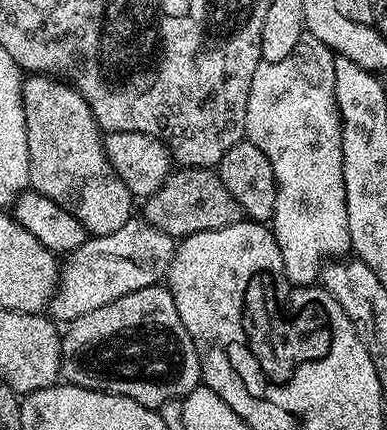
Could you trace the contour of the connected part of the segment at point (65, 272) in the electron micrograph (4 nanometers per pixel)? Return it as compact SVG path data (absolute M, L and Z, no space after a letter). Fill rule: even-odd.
M132 217L114 233L90 236L64 258L59 286L49 304L50 316L56 322L68 323L126 293L156 286L167 274L174 248L175 241L170 235L139 217Z

